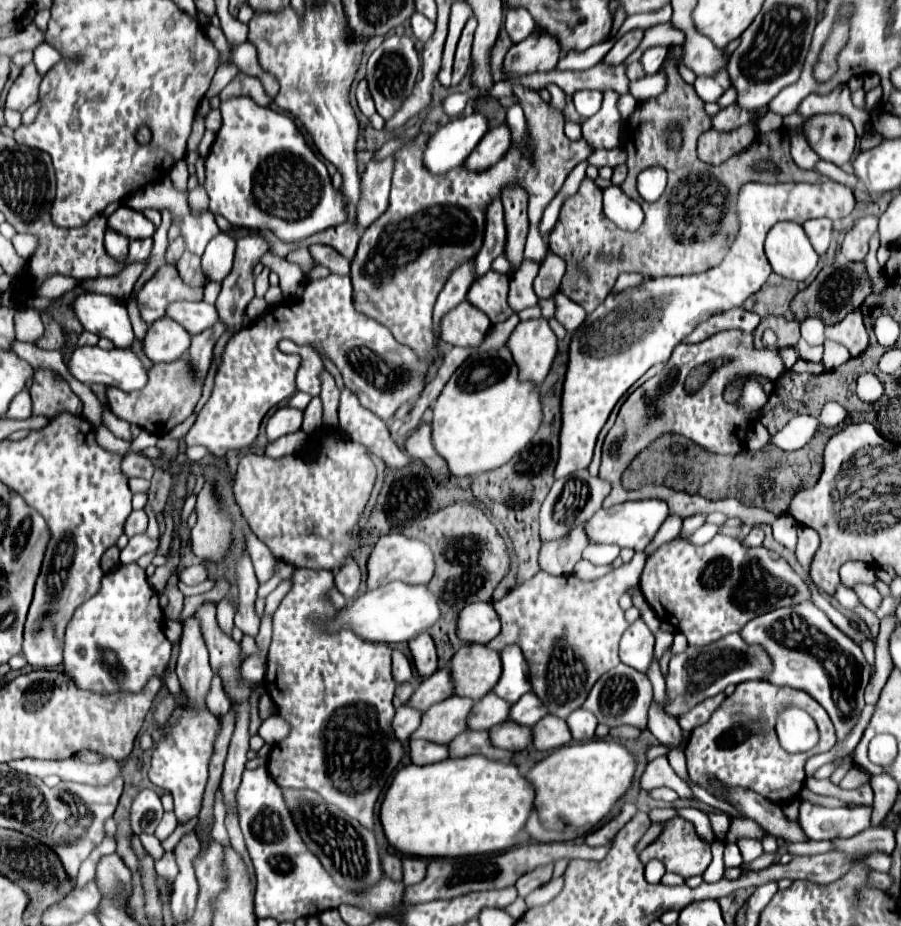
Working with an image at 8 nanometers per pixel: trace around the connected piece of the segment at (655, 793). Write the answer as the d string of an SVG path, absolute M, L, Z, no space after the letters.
M659 787L659 789L653 789L653 791L649 791L651 793L651 797L653 799L659 799L659 801L669 801L669 803L673 803L673 801L677 801L679 797L677 797L677 793L675 791L671 791L671 789L667 789L667 787Z

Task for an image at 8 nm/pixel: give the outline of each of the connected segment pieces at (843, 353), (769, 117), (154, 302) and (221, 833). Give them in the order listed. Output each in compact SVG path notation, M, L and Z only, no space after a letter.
M827 341L825 343L825 355L823 355L823 361L825 361L825 369L831 371L831 369L837 369L839 365L843 365L847 359L849 359L849 351L845 345L841 343L833 343L833 341Z
M769 111L769 113L757 123L757 127L759 127L759 133L761 133L761 135L769 135L771 131L783 127L783 117L777 115L777 113L773 113L773 111Z
M163 265L137 293L137 305L141 317L151 325L167 315L167 307L175 301L201 301L203 289L187 287L175 265Z
M221 786L215 791L214 799L214 825L211 831L212 839L216 842L220 842L223 846L230 845L230 839L225 826L226 810L223 804L223 795L221 793Z

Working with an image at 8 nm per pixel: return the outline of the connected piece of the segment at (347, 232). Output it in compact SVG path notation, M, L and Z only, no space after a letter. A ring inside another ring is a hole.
M341 223L337 227L331 227L323 233L317 233L315 237L309 237L307 241L301 241L299 245L301 247L309 247L309 245L329 245L333 249L337 249L343 257L347 259L353 259L355 251L357 251L357 243L359 243L359 231L357 231L357 225L347 225L347 223Z

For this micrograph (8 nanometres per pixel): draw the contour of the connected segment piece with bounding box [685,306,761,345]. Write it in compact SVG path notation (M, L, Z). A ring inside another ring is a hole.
M735 307L726 312L713 315L699 323L695 327L693 333L689 333L685 337L685 343L693 345L693 343L701 343L705 339L709 339L713 333L719 333L723 329L743 329L743 331L753 331L757 325L759 325L761 317L757 313L751 313L751 311L745 311L743 307ZM739 309L739 311L737 311Z

